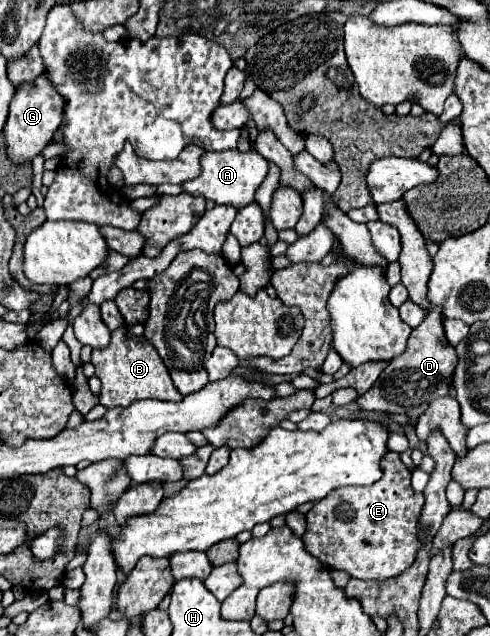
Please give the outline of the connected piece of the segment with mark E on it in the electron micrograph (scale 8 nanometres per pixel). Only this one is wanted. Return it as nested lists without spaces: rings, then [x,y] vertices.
[[[389,452],[383,460],[383,478],[371,486],[351,486],[351,488],[343,488],[343,490],[335,490],[335,494],[327,494],[327,498],[323,498],[323,502],[315,502],[313,508],[305,514],[307,516],[307,530],[303,534],[303,542],[305,542],[305,548],[315,556],[319,558],[321,564],[325,564],[327,568],[331,570],[345,570],[349,576],[353,578],[359,578],[359,580],[387,580],[387,578],[393,578],[397,574],[401,574],[405,568],[411,566],[411,562],[415,560],[415,554],[417,554],[417,518],[421,514],[421,508],[423,508],[423,494],[415,494],[413,488],[411,488],[411,474],[409,470],[405,468],[405,464],[401,462],[399,454],[397,452]]]

